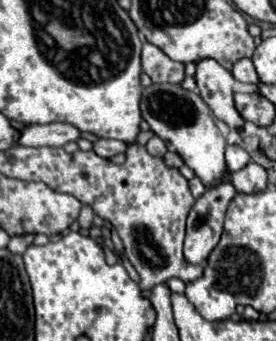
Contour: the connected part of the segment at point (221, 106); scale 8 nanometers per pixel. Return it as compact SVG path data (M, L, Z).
M202 59L196 63L196 83L200 89L202 99L206 105L212 109L214 117L224 121L228 127L242 129L244 119L234 107L234 93L232 93L232 83L234 77L230 71L226 71L220 63L214 59Z

